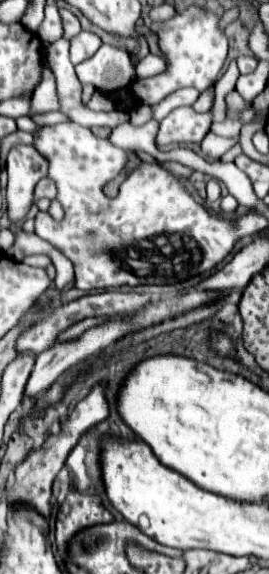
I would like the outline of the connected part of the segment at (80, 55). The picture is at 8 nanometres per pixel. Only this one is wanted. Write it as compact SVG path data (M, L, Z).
M90 31L78 33L72 39L72 47L70 47L70 51L72 51L72 63L78 65L78 63L90 59L98 51L100 45L102 45L102 41L100 41L100 37L96 33L90 33Z

